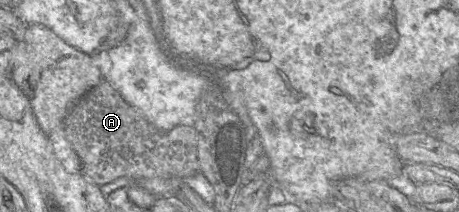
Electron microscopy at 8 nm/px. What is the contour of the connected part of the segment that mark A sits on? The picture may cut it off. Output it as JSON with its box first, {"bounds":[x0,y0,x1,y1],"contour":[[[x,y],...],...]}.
{"bounds":[64,80,200,186],"contour":[[[106,80],[86,92],[71,107],[64,120],[64,132],[81,160],[81,173],[97,186],[120,177],[183,179],[200,172],[194,126],[176,126],[170,131],[157,129]]]}

